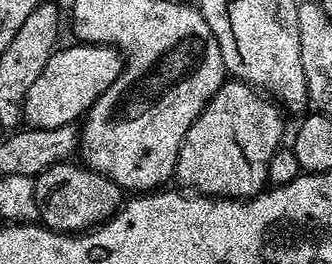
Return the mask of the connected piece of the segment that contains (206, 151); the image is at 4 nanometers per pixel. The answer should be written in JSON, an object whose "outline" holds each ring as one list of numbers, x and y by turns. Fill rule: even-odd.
{"outline":[[225,80,182,140,175,181,210,198,253,198,268,186,268,161,285,141,283,117,281,107,255,86]]}

